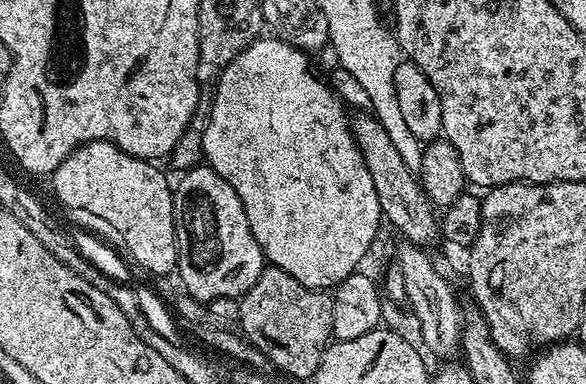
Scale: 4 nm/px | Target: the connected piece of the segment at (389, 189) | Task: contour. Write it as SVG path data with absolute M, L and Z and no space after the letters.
M365 112L350 122L352 139L362 152L362 160L366 160L366 168L370 172L370 180L374 180L374 192L378 192L378 204L385 223L388 222L397 231L399 237L410 240L414 245L431 248L441 237L440 219L426 192L420 187L417 171L406 168L398 147L392 143L386 128L371 113Z

